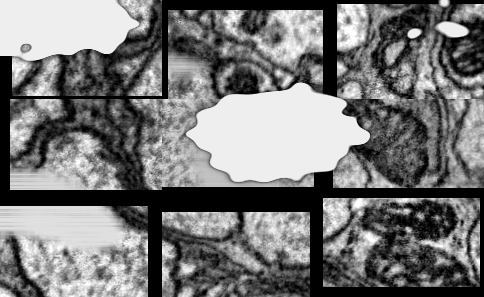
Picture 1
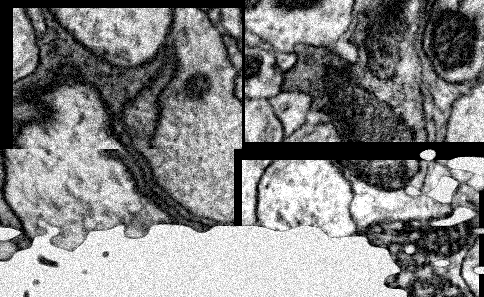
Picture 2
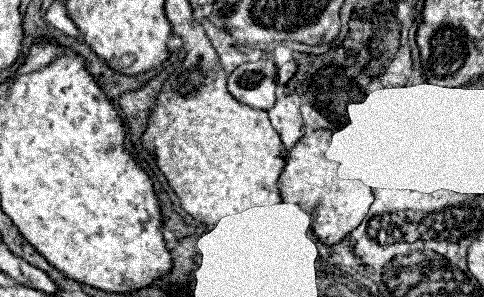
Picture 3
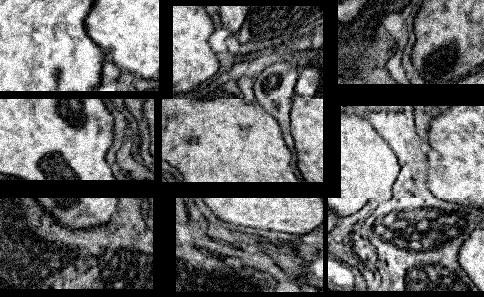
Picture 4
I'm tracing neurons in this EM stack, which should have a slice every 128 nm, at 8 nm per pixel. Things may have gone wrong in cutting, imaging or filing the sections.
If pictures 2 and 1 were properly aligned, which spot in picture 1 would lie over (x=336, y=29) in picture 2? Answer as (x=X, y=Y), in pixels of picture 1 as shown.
(x=348, y=39)

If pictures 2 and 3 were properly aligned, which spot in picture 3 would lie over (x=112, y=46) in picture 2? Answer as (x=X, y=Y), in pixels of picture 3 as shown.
(x=100, y=38)

